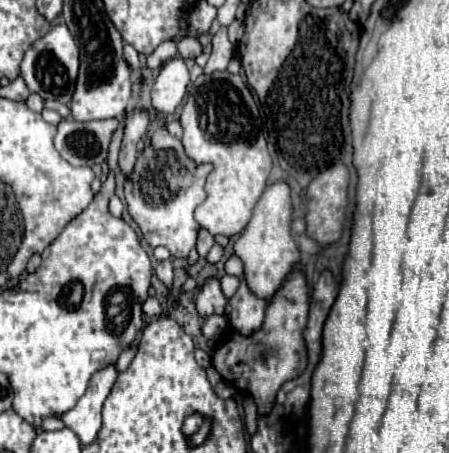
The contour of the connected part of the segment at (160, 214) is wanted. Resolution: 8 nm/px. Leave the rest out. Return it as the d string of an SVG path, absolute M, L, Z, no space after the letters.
M160 127L154 131L152 139L150 139L150 147L152 147L152 155L146 157L146 153L142 151L142 155L138 157L138 163L134 167L134 173L128 177L128 193L126 193L126 203L128 203L128 211L132 215L132 219L136 221L136 225L140 227L146 243L150 247L158 247L164 245L166 249L170 249L170 253L174 257L182 257L186 259L188 253L196 247L196 235L200 225L194 221L194 209L206 199L204 193L204 181L208 177L208 173L212 171L210 163L202 163L196 165L186 153L184 153L184 145L180 139L172 137L168 133L166 127Z

